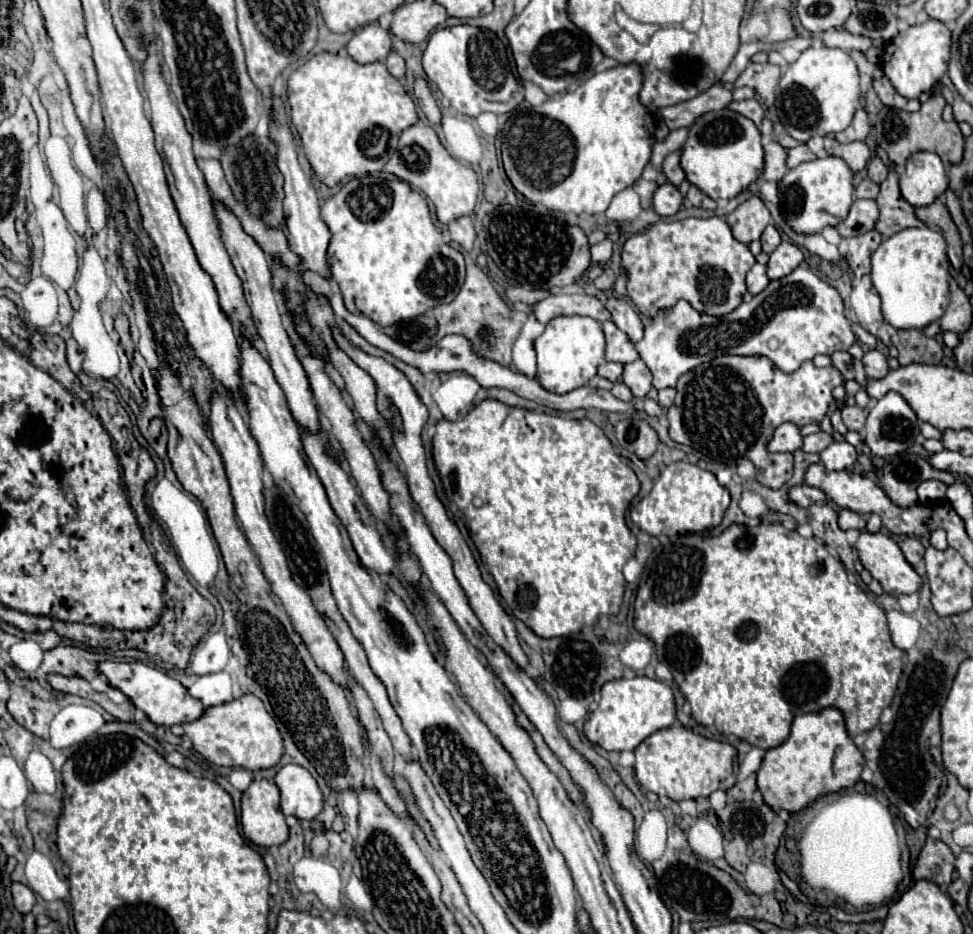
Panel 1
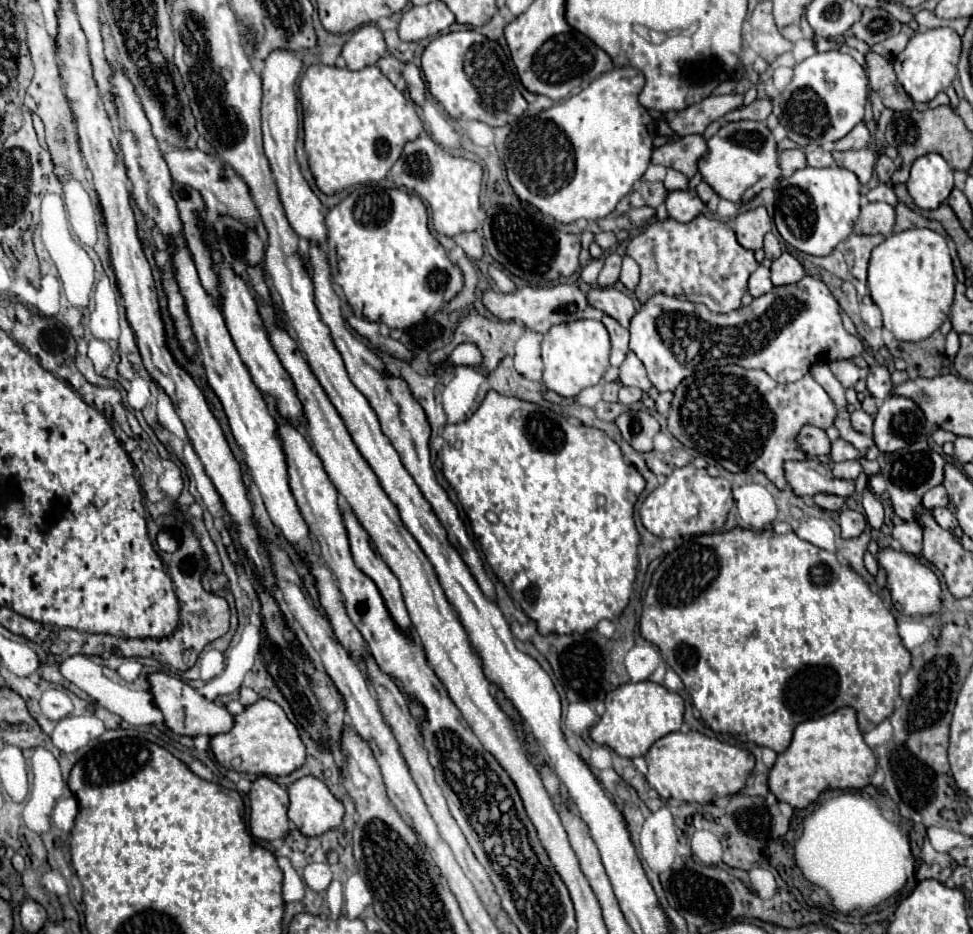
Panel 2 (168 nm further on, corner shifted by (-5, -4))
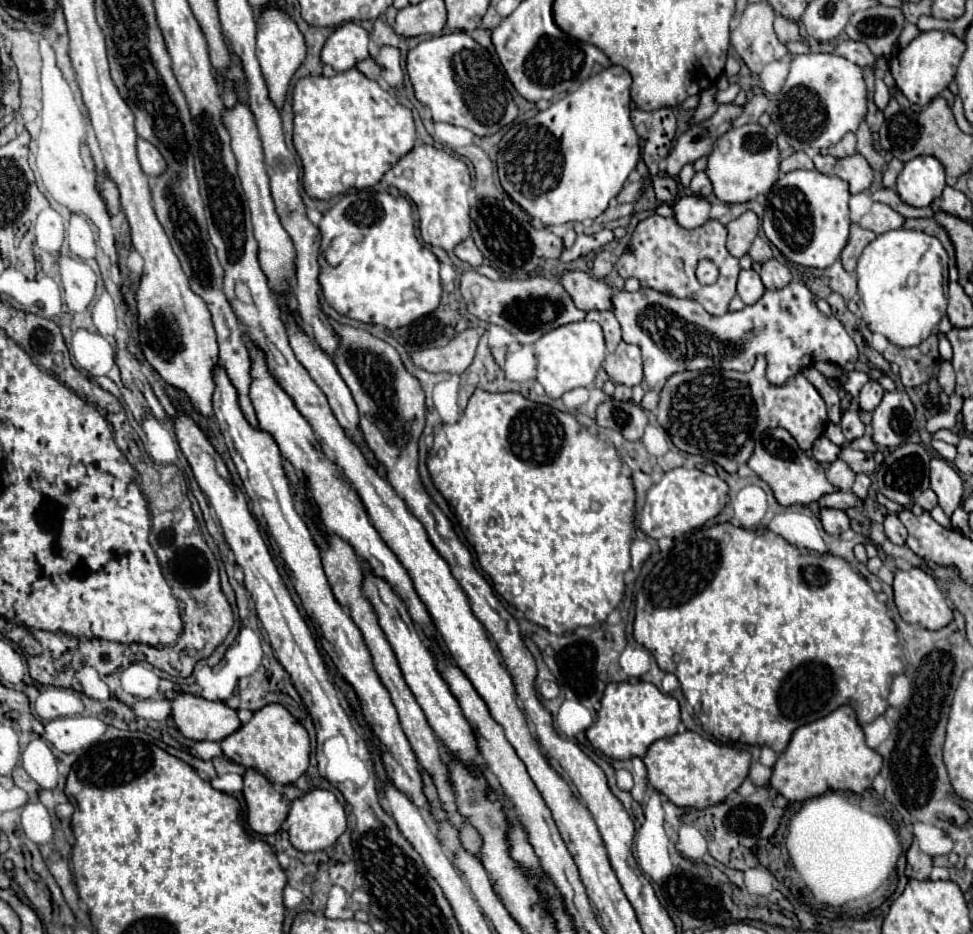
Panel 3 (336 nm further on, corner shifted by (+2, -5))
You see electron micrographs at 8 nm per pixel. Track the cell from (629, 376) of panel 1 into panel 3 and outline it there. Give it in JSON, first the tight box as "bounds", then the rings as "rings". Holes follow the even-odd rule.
{"bounds":[604,341,642,387],"rings":[[[620,341],[620,345],[616,347],[616,351],[606,355],[604,369],[606,369],[608,377],[610,377],[614,383],[628,385],[628,387],[640,385],[640,381],[642,381],[640,347]]]}

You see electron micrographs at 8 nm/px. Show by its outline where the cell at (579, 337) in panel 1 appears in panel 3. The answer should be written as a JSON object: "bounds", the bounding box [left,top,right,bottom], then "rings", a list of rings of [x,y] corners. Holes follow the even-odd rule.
{"bounds":[534,321,606,397],"rings":[[[592,321],[568,323],[564,327],[552,329],[546,335],[542,335],[534,343],[534,353],[538,359],[536,381],[544,387],[548,397],[562,397],[570,389],[590,387],[594,383],[594,377],[606,357],[604,335],[598,323],[592,323]]]}

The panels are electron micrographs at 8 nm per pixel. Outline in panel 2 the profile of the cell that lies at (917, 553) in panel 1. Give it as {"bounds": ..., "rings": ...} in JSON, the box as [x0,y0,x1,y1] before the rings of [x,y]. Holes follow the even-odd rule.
{"bounds":[893,522,923,556],"rings":[[[903,522],[893,528],[893,538],[899,540],[903,550],[911,556],[921,556],[921,542],[923,542],[923,532],[919,524],[915,522]]]}

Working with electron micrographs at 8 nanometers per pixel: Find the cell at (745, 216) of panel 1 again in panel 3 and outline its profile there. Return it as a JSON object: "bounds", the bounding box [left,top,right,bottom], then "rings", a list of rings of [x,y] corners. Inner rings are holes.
{"bounds":[726,211,758,257],"rings":[[[752,211],[742,213],[738,219],[730,221],[726,225],[728,229],[728,241],[726,241],[726,249],[730,251],[730,255],[734,257],[742,257],[748,253],[754,237],[758,235],[758,217]]]}

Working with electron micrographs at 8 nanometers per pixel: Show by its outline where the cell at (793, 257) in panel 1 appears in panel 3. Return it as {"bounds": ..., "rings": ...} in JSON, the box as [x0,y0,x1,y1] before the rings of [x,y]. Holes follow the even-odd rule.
{"bounds":[760,259,792,289],"rings":[[[770,259],[770,261],[762,263],[760,277],[762,277],[762,283],[764,283],[766,289],[782,289],[784,285],[788,285],[792,281],[792,275],[790,275],[788,267],[778,263],[776,259]]]}

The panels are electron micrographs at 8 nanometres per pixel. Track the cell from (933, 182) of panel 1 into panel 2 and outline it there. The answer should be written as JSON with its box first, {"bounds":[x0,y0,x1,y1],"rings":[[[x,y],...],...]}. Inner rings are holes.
{"bounds":[907,154,953,210],"rings":[[[925,154],[911,166],[907,190],[913,202],[923,210],[933,210],[953,190],[953,168],[939,154]]]}

